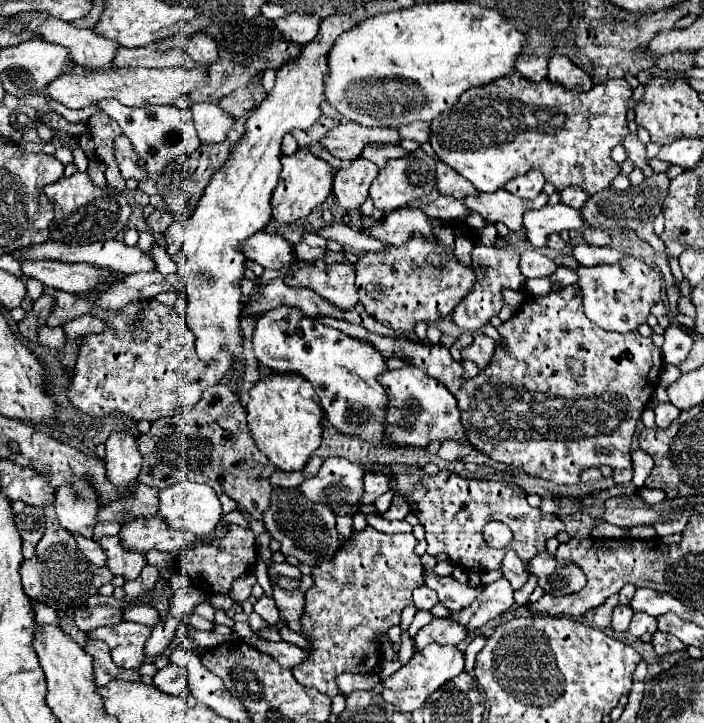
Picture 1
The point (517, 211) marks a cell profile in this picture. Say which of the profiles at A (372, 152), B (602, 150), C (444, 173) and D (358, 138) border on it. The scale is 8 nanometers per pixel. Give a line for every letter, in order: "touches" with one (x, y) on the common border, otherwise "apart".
A: apart
B: touches (491, 192)
C: touches (471, 195)
D: apart

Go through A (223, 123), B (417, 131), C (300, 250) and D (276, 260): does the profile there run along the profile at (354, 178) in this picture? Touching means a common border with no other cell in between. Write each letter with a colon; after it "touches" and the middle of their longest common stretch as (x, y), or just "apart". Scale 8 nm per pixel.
A: apart
B: apart
C: apart
D: apart

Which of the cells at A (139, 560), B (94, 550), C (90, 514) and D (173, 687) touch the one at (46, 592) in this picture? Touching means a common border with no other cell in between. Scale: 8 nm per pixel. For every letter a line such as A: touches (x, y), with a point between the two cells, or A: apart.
A: touches (109, 571)
B: touches (83, 553)
C: touches (59, 521)
D: apart

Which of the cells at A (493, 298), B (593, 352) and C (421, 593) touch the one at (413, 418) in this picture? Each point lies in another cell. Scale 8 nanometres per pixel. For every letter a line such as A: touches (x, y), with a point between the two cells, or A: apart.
A: apart
B: touches (450, 393)
C: apart

